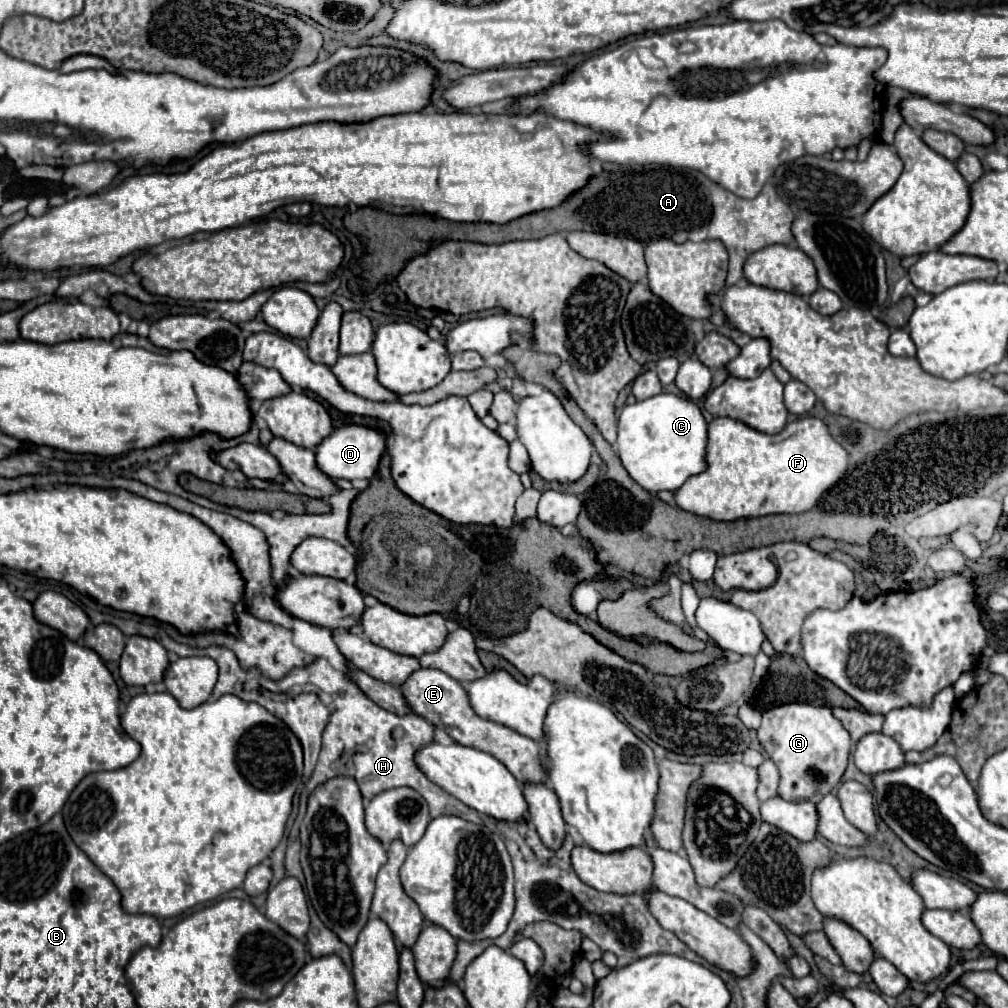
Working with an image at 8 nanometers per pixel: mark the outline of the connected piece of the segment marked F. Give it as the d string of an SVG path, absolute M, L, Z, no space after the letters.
M714 418L708 424L706 466L708 468L704 472L690 476L682 488L674 490L676 506L712 520L738 520L768 514L800 514L812 510L820 496L846 472L848 454L838 442L832 440L826 424L818 418L800 418L787 423L784 432L776 436L758 432L734 418Z

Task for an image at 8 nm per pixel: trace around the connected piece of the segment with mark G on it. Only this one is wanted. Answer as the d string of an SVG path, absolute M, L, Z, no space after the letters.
M798 702L774 706L764 712L758 738L780 770L778 796L784 800L810 800L818 804L826 792L832 792L840 784L848 766L850 736L832 716L830 708L816 708Z

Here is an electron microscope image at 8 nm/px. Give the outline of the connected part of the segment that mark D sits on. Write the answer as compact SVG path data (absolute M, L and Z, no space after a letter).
M350 424L336 427L334 432L316 448L316 464L330 478L352 480L352 488L362 491L368 487L369 480L354 480L354 478L372 478L378 470L378 464L380 464L384 450L386 450L386 434L382 430Z

